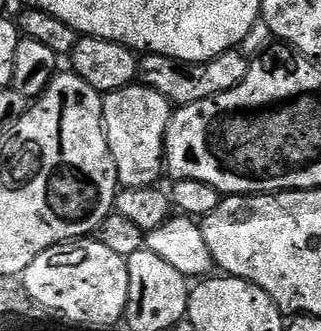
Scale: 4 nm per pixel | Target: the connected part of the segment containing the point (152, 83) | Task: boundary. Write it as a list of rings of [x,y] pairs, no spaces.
[[[242,49],[227,50],[221,56],[209,59],[208,62],[182,62],[169,56],[144,53],[139,58],[138,81],[150,90],[161,92],[176,107],[188,106],[197,100],[205,100],[217,96],[221,92],[229,92],[241,84],[247,75],[248,55]]]

